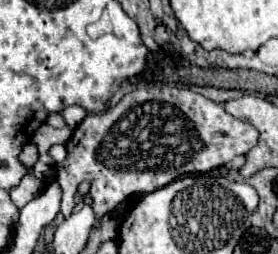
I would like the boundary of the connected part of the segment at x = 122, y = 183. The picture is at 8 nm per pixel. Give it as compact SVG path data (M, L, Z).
M146 87L136 89L122 97L116 107L104 113L88 113L74 133L74 147L68 151L66 167L64 161L54 165L54 175L50 177L62 189L60 211L64 217L72 215L74 195L80 181L90 181L90 197L94 199L94 215L98 221L112 213L124 199L140 193L152 193L174 179L190 173L206 173L214 167L226 165L232 159L246 155L258 141L258 131L224 111L220 103L214 103L186 87Z

